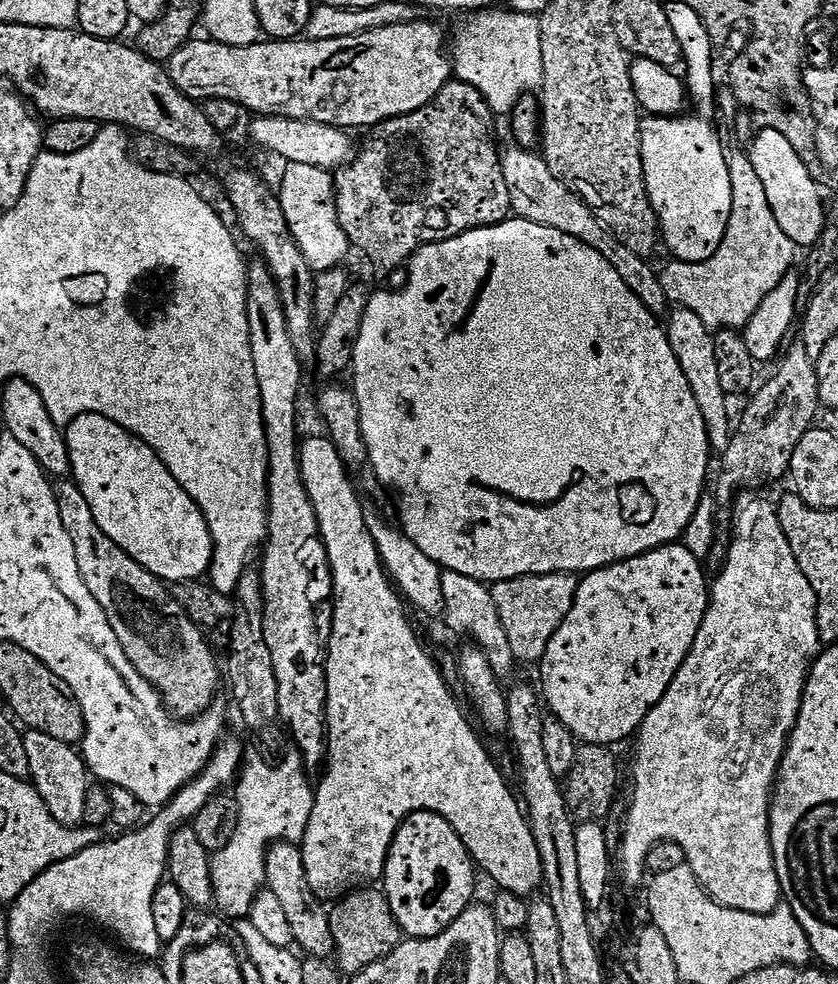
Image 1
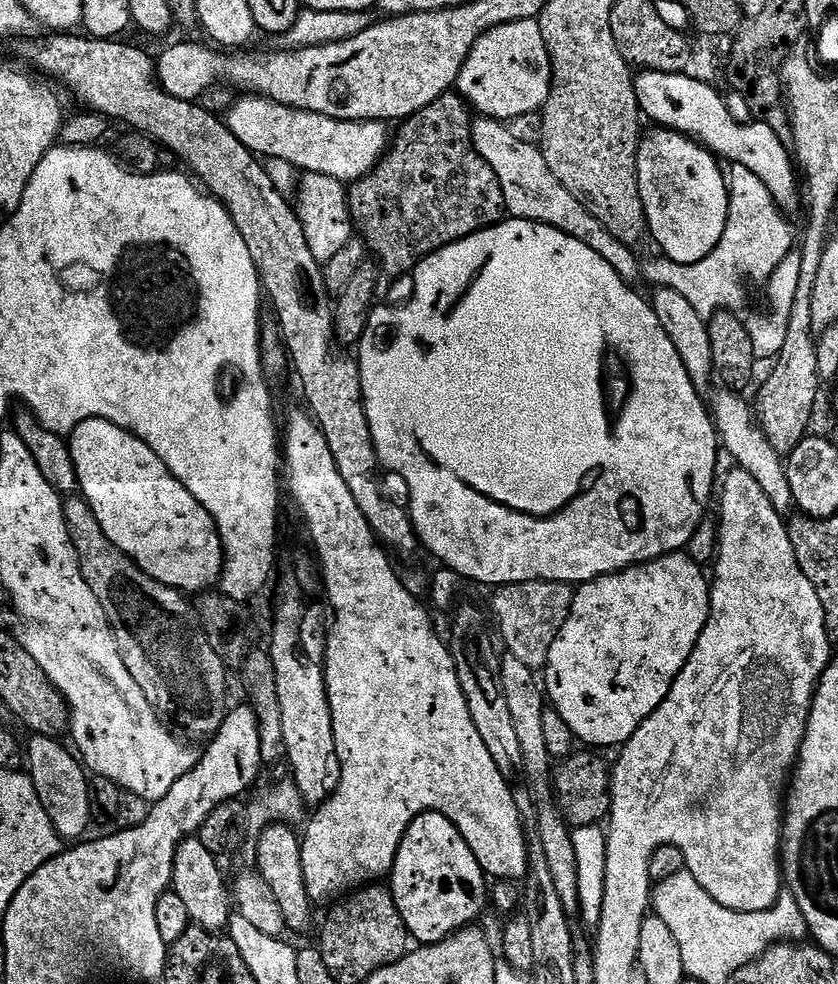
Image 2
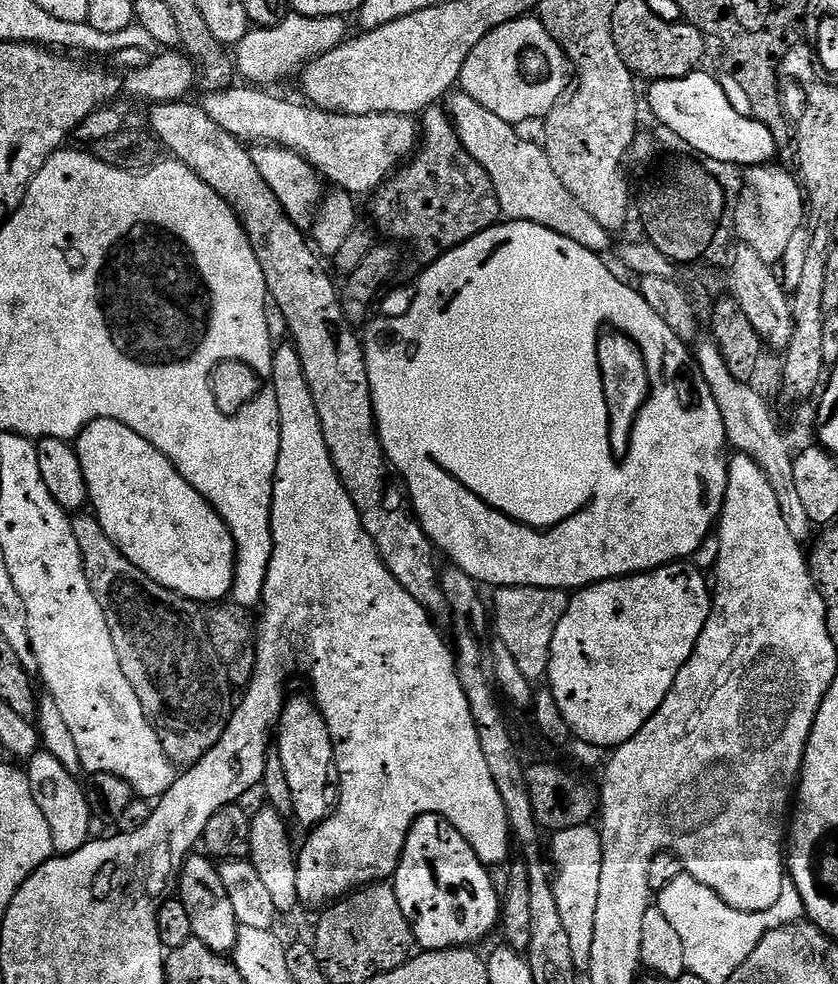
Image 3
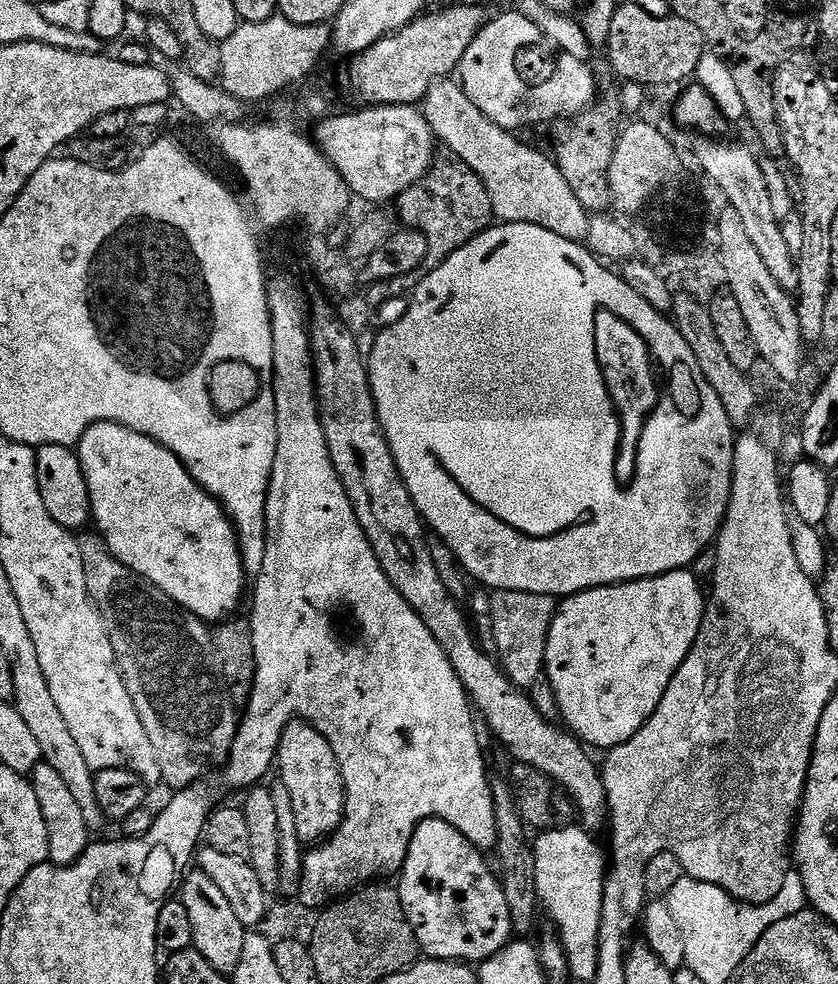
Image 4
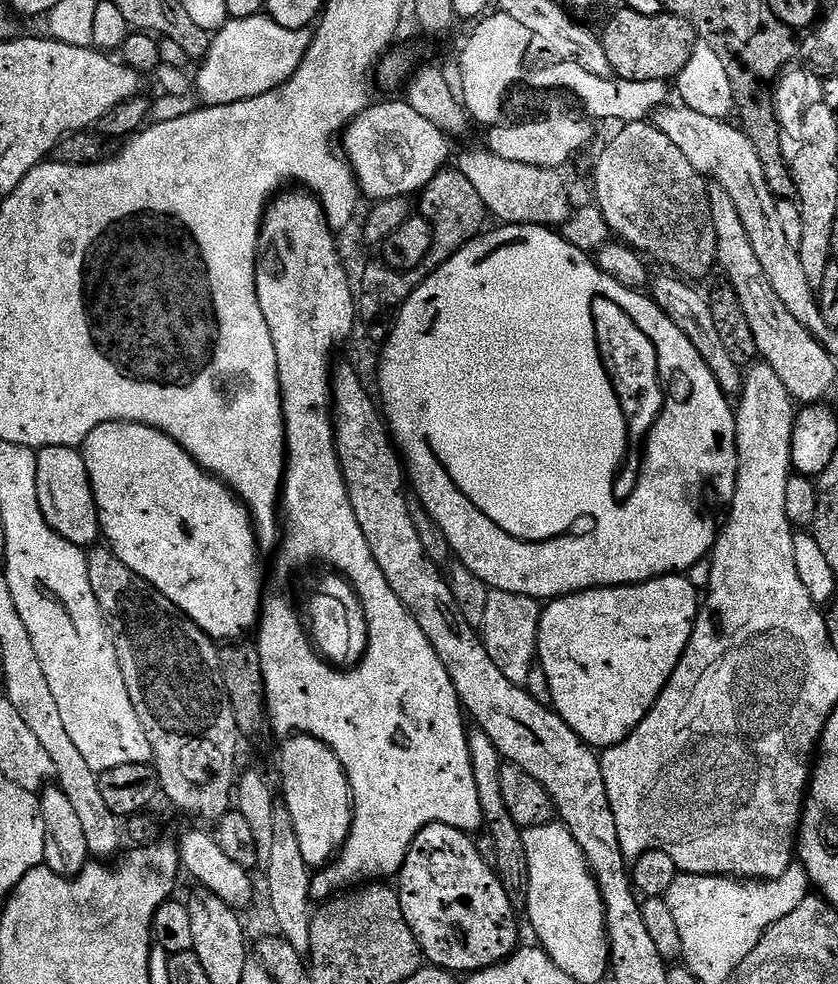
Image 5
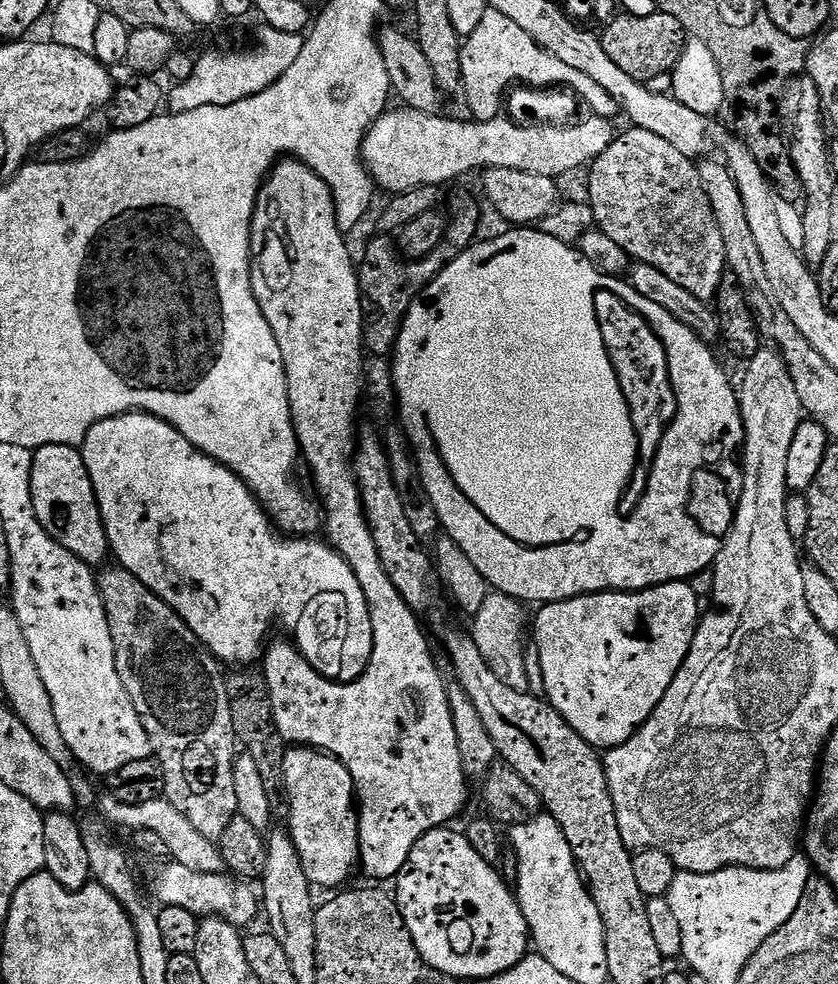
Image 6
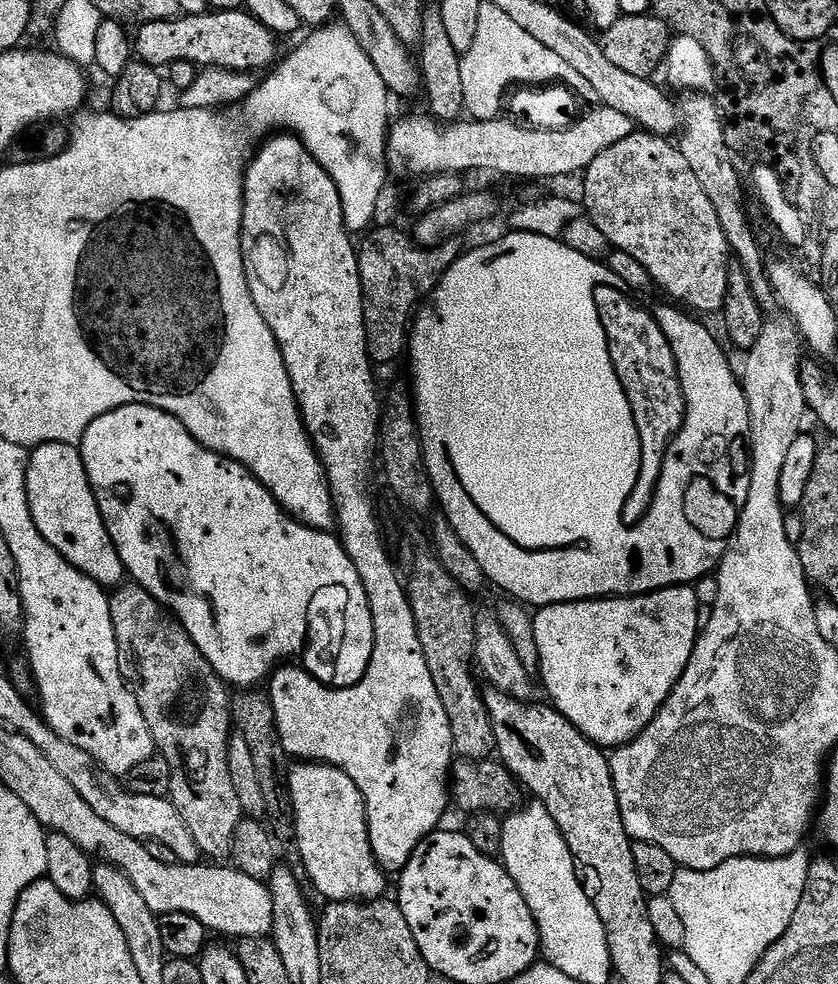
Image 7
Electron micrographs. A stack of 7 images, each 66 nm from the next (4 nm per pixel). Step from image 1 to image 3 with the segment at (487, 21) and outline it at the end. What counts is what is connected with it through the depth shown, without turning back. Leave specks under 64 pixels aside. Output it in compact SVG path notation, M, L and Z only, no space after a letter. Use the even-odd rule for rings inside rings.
M529 14L514 22L506 22L486 34L486 38L474 46L470 58L466 58L466 66L462 66L458 84L467 96L478 102L478 106L486 106L490 114L498 114L502 122L521 126L527 120L539 121L551 112L554 105L565 99L570 88L570 65L567 56L556 45L556 40L548 33L543 22ZM527 48L537 48L544 52L548 69L541 80L527 80L520 73L520 55Z

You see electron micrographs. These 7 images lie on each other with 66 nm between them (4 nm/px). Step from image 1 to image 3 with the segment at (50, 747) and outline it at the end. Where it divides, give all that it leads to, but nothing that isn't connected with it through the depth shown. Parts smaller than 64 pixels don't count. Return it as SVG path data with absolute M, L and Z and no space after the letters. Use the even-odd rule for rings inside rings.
M38 750L27 761L26 771L30 782L30 794L34 794L34 802L38 802L38 810L46 814L46 826L50 826L53 853L65 856L87 844L92 832L94 813L88 805L88 793L85 785L80 784L77 773L66 770L54 754Z

